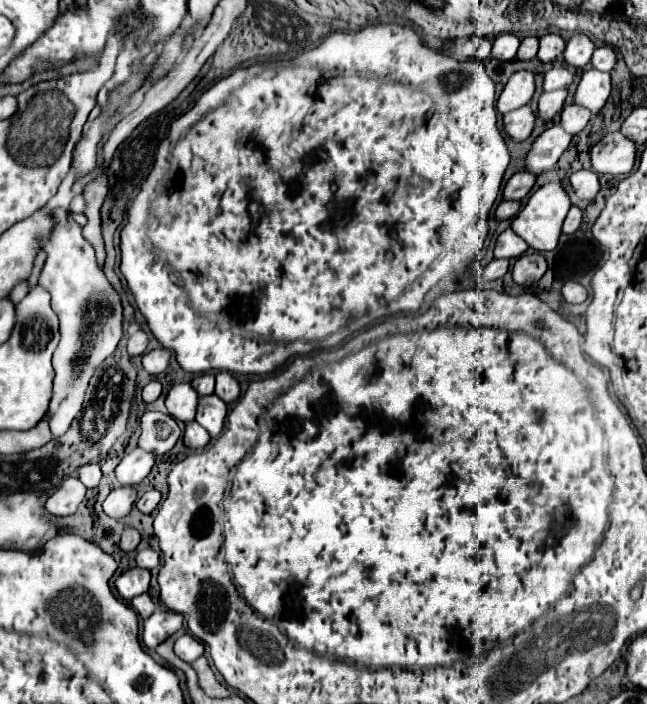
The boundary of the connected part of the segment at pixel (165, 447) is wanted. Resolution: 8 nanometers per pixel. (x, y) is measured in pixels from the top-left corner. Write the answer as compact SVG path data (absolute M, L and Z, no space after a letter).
M158 411L144 413L140 419L140 425L142 425L142 435L140 435L138 447L154 455L168 453L182 435L176 419Z

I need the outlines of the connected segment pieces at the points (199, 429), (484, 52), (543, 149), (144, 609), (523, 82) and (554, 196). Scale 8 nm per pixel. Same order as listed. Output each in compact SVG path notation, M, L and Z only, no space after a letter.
M190 421L186 425L186 431L184 431L182 439L184 439L186 447L190 447L190 449L202 449L202 447L208 445L210 435L208 435L208 431L204 431L202 425L198 425L196 421Z
M474 35L470 37L470 41L476 45L476 53L474 55L466 55L468 59L488 59L490 57L490 49L492 49L492 41L488 37L480 37L480 35Z
M552 125L550 129L546 129L536 137L526 155L526 171L534 175L550 171L558 163L560 155L568 149L570 139L572 135L566 133L560 125Z
M142 593L142 595L134 597L130 603L132 603L132 607L140 613L140 617L142 617L142 619L150 617L150 615L152 615L152 611L154 611L154 603L152 603L152 599L150 599L150 595L148 595L148 593Z
M518 71L510 77L504 91L498 97L498 111L506 115L522 105L528 105L534 95L534 73L532 71Z
M546 183L538 191L532 193L526 207L512 219L512 229L516 235L520 235L532 249L536 251L552 251L558 245L562 221L566 219L566 213L570 209L570 199L560 183Z

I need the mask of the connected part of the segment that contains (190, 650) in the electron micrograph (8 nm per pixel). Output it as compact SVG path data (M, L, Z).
M180 635L178 639L176 639L176 643L174 643L174 653L182 659L182 661L186 661L186 663L192 663L192 661L196 661L200 655L204 655L204 645L196 639L196 637L192 637L192 635Z

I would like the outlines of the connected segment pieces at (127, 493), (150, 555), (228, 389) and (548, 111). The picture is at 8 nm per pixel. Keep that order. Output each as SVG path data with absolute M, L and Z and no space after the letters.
M118 487L106 497L102 507L104 507L106 515L120 519L130 513L134 503L136 503L136 489L134 487Z
M142 549L136 555L136 565L144 567L144 569L154 569L160 561L160 555L154 549Z
M220 371L220 373L216 373L216 389L214 389L214 393L224 403L232 403L240 395L240 385L238 385L238 381L230 373Z
M566 89L542 93L540 101L538 101L538 117L544 121L550 121L556 113L560 113L564 99L566 99Z

